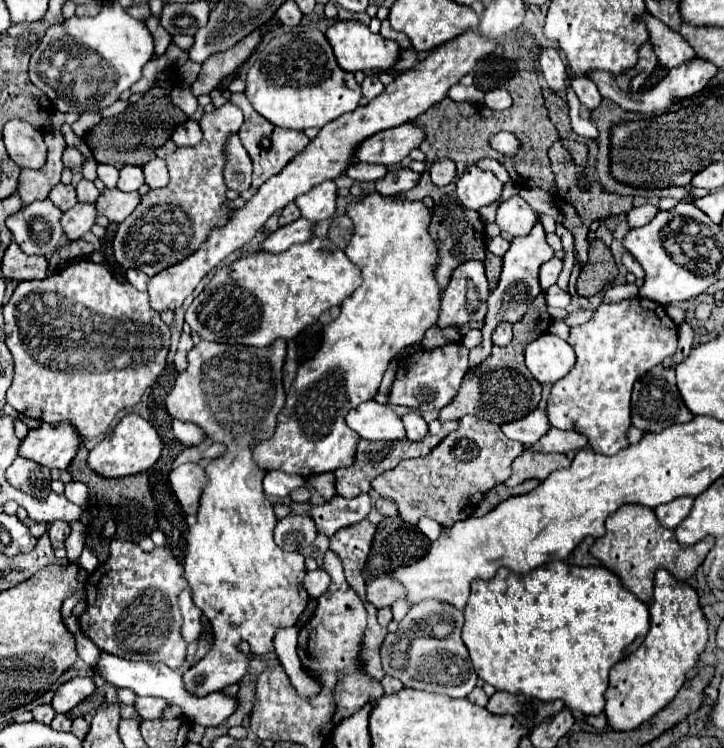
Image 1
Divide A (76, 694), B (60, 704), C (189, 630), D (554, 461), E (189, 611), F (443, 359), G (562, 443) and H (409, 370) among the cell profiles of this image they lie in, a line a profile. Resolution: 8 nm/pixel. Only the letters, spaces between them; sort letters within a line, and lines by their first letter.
A B
C E
D
F H
G

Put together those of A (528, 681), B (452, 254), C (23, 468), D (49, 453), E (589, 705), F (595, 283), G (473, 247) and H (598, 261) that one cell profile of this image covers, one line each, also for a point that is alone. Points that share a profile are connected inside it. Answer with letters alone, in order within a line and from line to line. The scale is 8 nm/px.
A E
B G
C
D
F H

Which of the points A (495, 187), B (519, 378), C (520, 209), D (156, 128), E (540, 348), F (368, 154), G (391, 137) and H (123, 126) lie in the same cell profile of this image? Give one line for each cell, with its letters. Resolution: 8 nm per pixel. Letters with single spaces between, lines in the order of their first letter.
A
B
C
D H
E
F G

